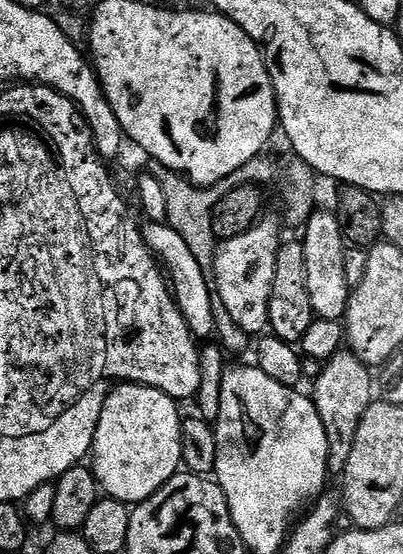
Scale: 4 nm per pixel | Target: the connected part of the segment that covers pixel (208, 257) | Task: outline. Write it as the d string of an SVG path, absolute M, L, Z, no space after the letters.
M263 152L252 160L245 162L239 169L229 173L228 177L221 178L218 183L211 187L196 187L190 179L163 167L157 162L152 162L149 167L149 173L165 189L165 205L167 206L167 223L185 240L185 245L193 252L193 258L197 265L205 273L205 281L209 285L212 293L217 292L217 281L215 280L215 253L217 250L217 240L213 233L213 205L221 201L226 194L233 190L250 185L264 185L273 173L273 159L268 152Z

